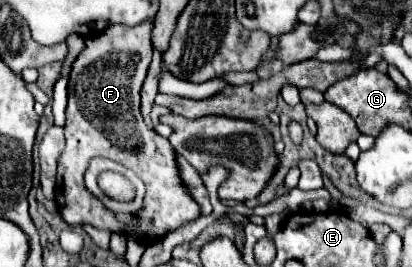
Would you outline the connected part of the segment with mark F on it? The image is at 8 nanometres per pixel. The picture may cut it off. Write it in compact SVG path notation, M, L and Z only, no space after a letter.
M143 22L141 26L111 26L105 28L103 34L95 38L85 38L85 50L79 54L79 58L71 66L71 76L69 76L69 104L67 104L67 126L65 126L65 150L57 158L57 192L55 200L59 204L59 214L67 220L71 226L79 226L83 222L99 228L99 230L109 230L109 232L127 232L123 224L117 222L115 214L111 210L105 210L101 202L85 188L83 184L83 174L87 170L87 162L93 156L105 156L113 162L119 162L127 168L131 168L147 186L145 194L145 204L141 214L135 216L135 226L133 232L137 236L145 238L161 238L167 232L199 218L199 206L197 202L189 196L187 188L183 186L175 162L175 152L171 150L169 140L159 136L153 128L149 128L139 112L139 90L145 80L149 62L151 62L151 26L149 22Z

